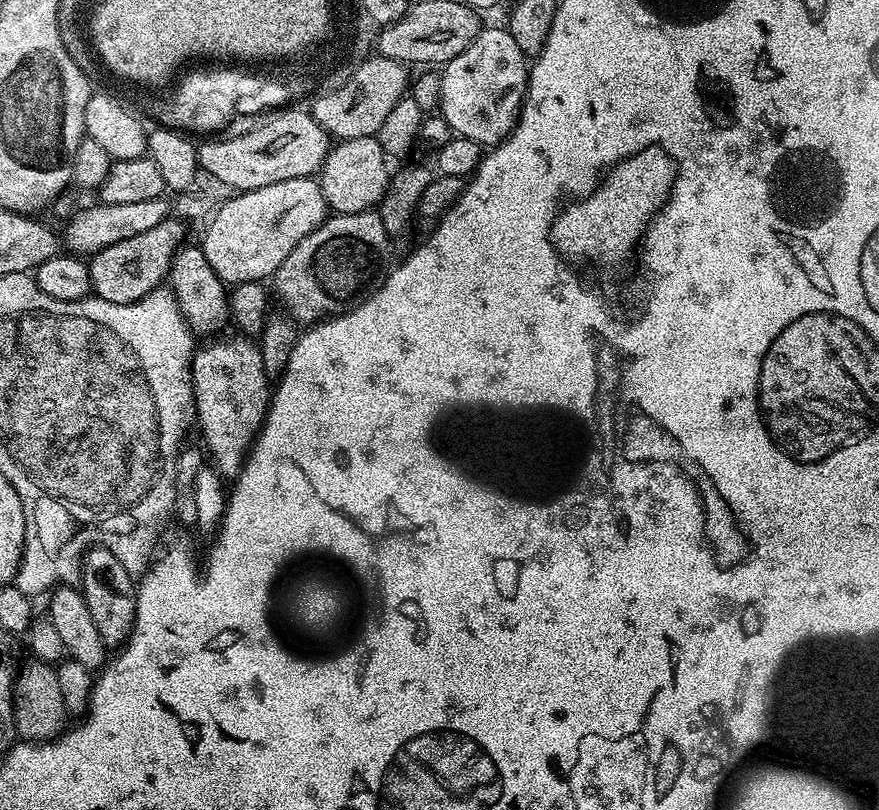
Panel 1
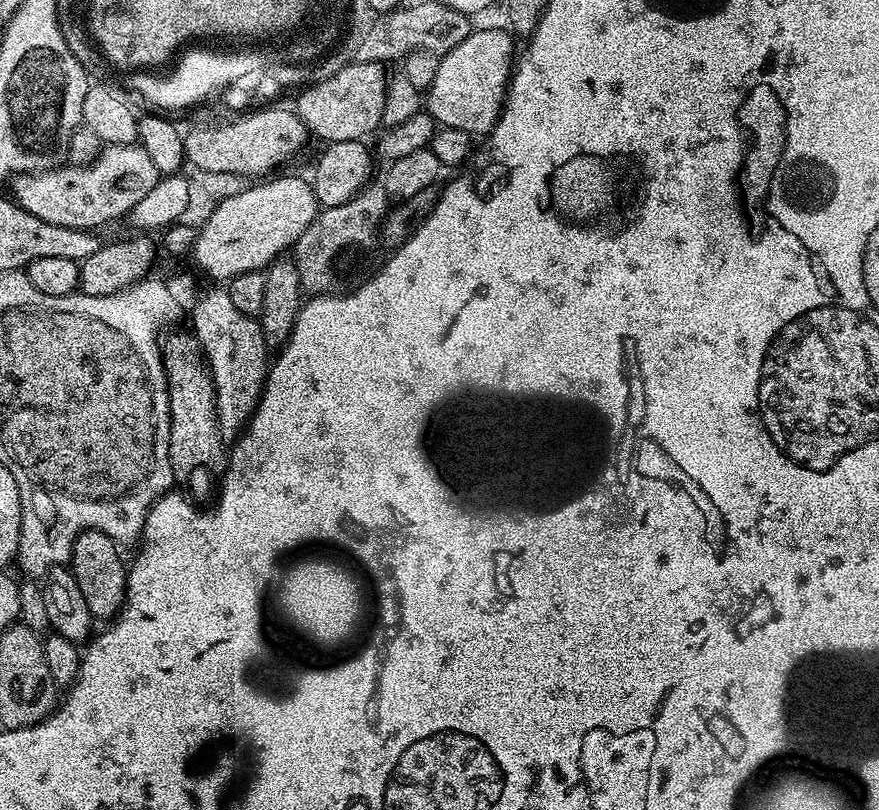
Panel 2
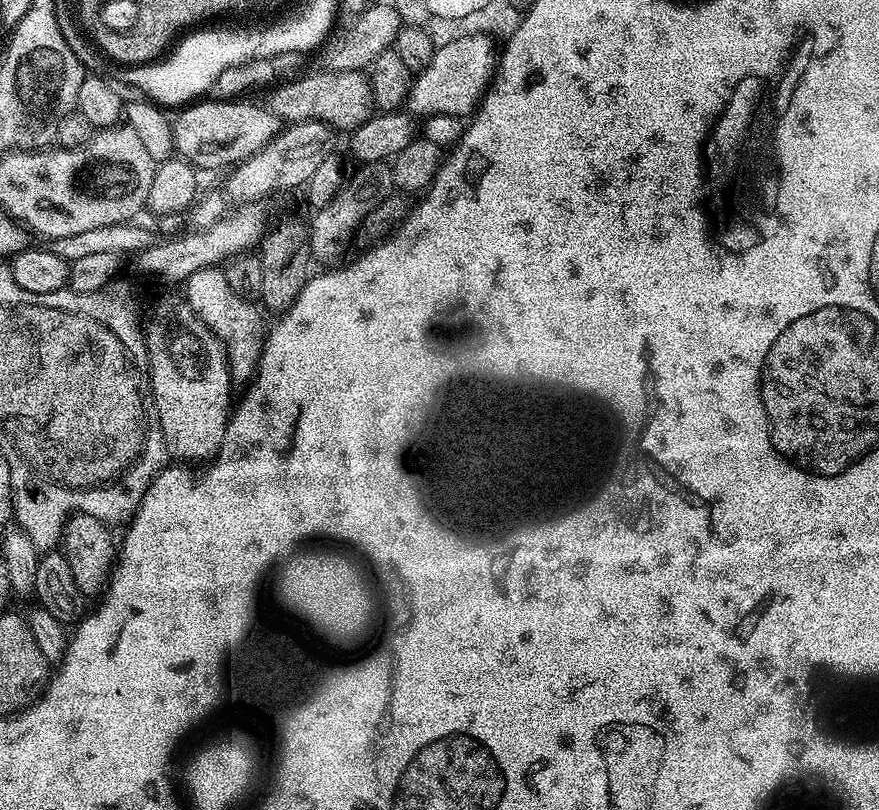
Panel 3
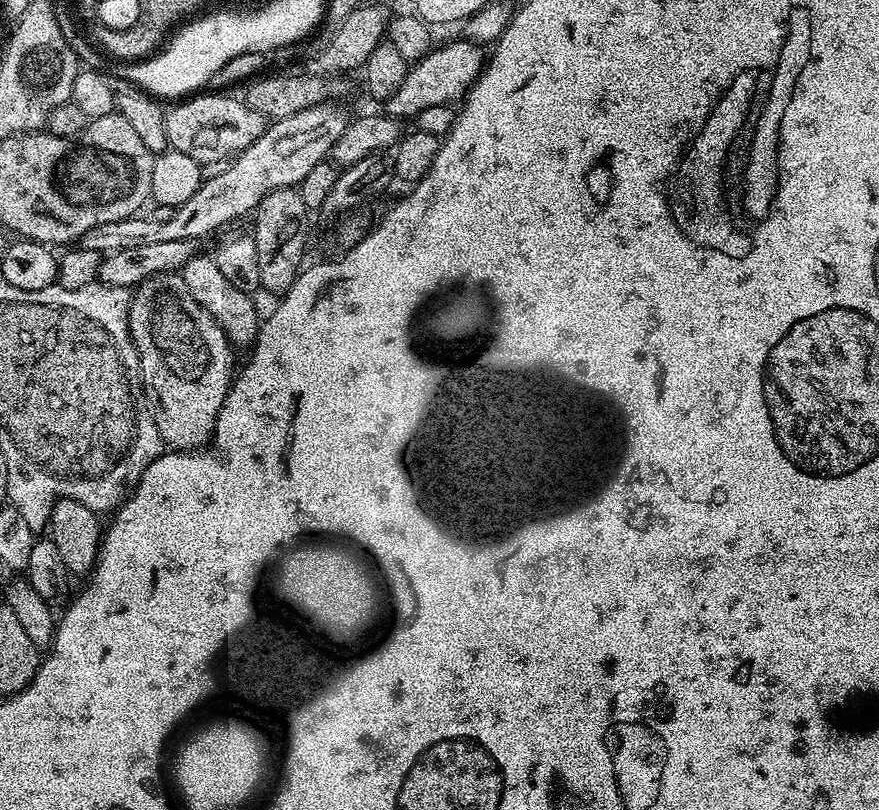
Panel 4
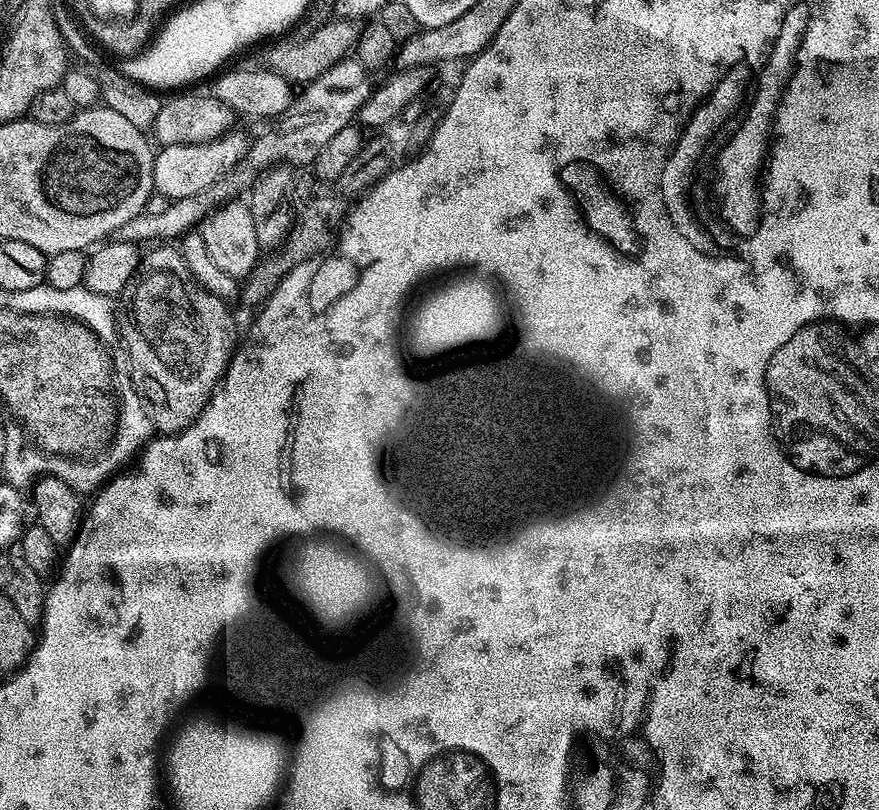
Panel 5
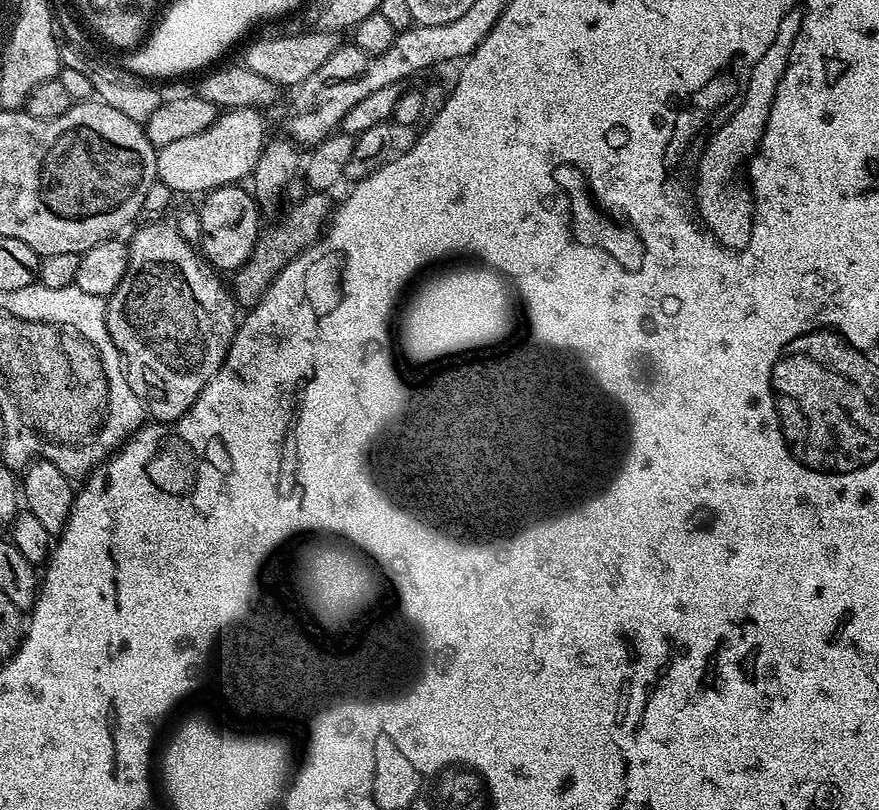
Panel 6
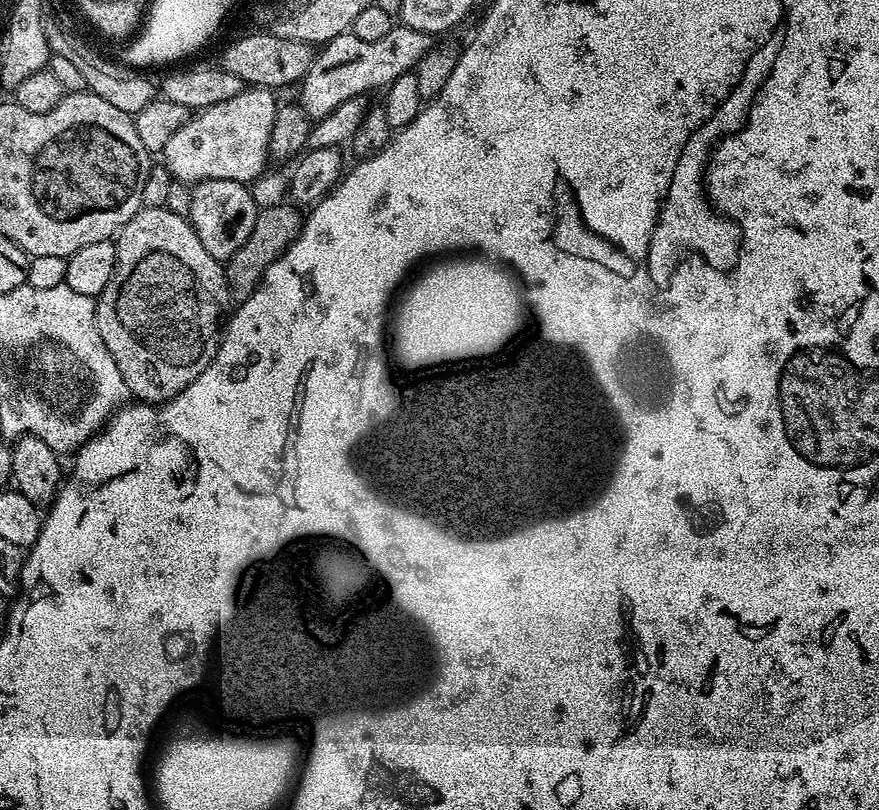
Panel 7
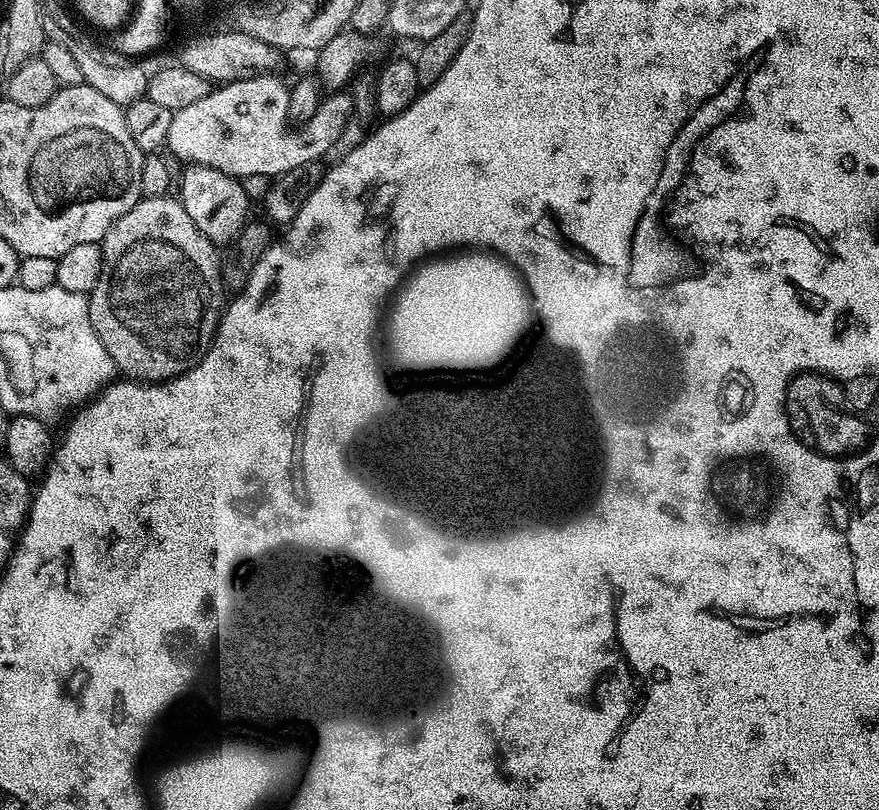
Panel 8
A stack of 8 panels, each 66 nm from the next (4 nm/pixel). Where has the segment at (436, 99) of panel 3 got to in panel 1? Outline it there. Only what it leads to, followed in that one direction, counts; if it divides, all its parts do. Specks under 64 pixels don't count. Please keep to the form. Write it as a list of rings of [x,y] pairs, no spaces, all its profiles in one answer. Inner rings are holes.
[[[484,26],[480,33],[455,56],[443,65],[439,73],[441,92],[438,112],[452,127],[457,136],[465,136],[481,146],[495,146],[512,132],[520,107],[524,104],[524,92],[528,88],[530,64],[524,52],[518,50],[518,42],[510,38],[507,27]]]

